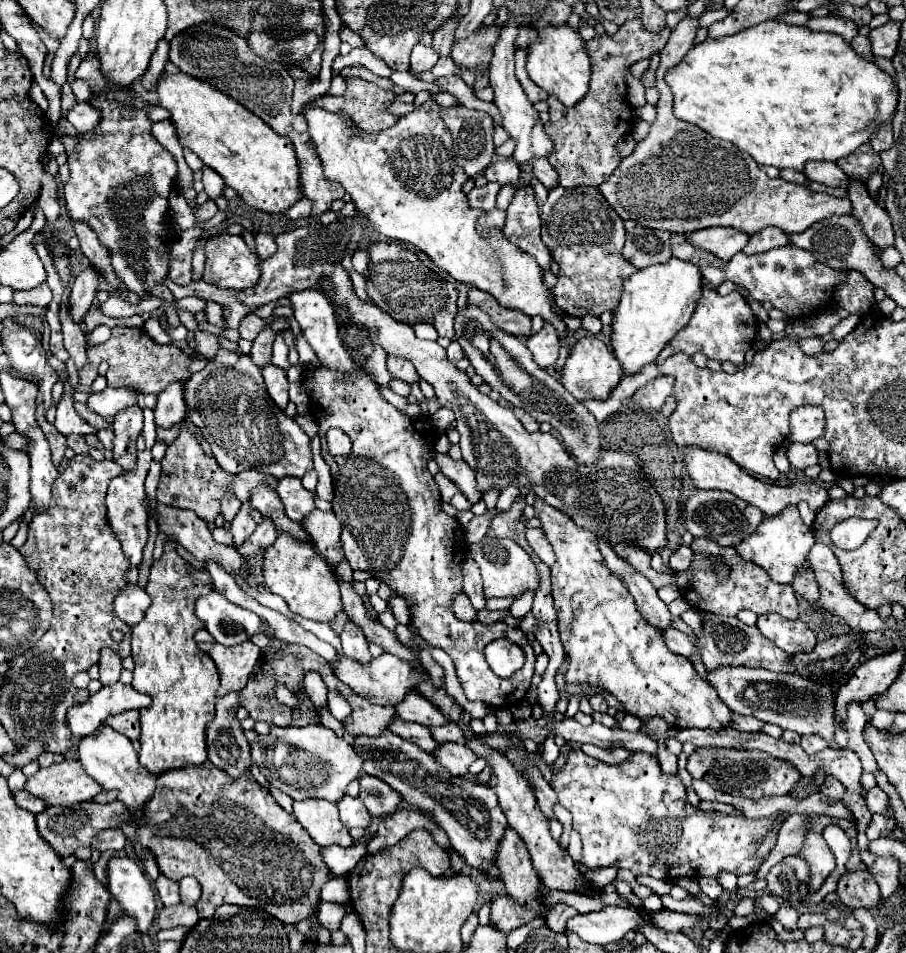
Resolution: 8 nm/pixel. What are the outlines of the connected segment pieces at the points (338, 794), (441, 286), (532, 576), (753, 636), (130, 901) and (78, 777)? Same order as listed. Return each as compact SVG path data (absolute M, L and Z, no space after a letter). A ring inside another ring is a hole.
M323 725L273 727L269 735L251 743L251 759L273 787L295 801L325 799L337 803L345 795L347 785L363 775L361 753Z
M375 241L367 247L369 267L365 271L367 279L367 293L375 301L377 307L387 311L393 319L401 323L415 325L415 323L431 323L441 337L453 337L453 321L457 313L457 287L459 283L451 279L445 271L431 265L427 267L419 255L409 251L401 243L391 241Z
M483 537L479 543L469 545L469 557L479 565L483 577L485 597L519 597L527 589L537 589L539 573L529 555L511 539Z
M709 615L701 629L701 659L707 671L715 669L717 665L741 665L741 667L763 667L769 671L779 673L797 673L795 665L791 663L791 655L775 647L769 639L765 639L757 627L749 627L741 623L737 617L725 615Z
M129 857L109 861L111 895L123 905L125 913L135 919L139 931L149 931L155 925L157 899L141 865Z
M65 759L61 763L53 763L47 769L39 769L33 777L27 779L25 789L31 791L31 795L43 799L47 805L63 807L89 801L99 791L103 791L95 779L85 775L77 759Z

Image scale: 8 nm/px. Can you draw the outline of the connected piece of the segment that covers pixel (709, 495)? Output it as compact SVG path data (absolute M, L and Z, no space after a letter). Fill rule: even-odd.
M697 491L697 493L693 493L687 499L685 517L687 517L687 529L695 537L711 539L723 547L737 547L743 539L747 539L751 533L755 533L755 529L763 521L763 513L757 507L741 501L739 497L735 497L727 491Z

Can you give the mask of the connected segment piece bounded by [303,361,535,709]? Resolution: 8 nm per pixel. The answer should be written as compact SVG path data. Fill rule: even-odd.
M361 361L355 365L357 379L353 385L343 383L337 373L331 373L325 367L307 369L303 373L303 385L311 399L311 413L319 423L321 455L335 479L335 499L331 505L333 513L343 523L341 543L345 557L353 569L377 575L397 591L397 595L411 603L413 625L427 643L437 645L451 655L469 701L481 701L493 709L507 707L511 701L511 707L515 707L531 687L535 651L521 629L513 629L507 623L467 623L457 619L451 611L451 599L461 591L461 563L467 553L467 543L457 519L441 509L439 487L427 471L427 459L435 459L441 473L449 475L469 501L481 501L483 497L477 489L475 471L463 459L455 461L449 455L439 453L435 449L437 431L431 431L429 419L409 419L399 413L379 395L377 383L363 371ZM331 427L339 427L351 437L351 455L335 457L327 451L325 431ZM499 637L515 641L527 653L525 665L509 679L499 679L489 669L483 653L485 645Z

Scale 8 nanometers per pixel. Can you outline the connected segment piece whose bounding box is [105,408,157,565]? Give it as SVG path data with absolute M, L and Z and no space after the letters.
M149 408L143 409L144 423L143 423L143 437L145 437L145 443L147 443L147 449L139 453L139 469L131 471L131 473L125 473L123 477L115 477L111 483L109 483L109 493L107 493L107 517L115 529L115 533L119 533L119 541L123 543L123 551L125 555L129 555L129 561L131 565L137 565L141 559L143 559L143 547L147 543L147 507L145 507L145 499L147 499L147 493L143 489L143 481L147 477L147 471L149 471L149 463L151 463L151 447L157 439L155 435L155 421L154 411Z

